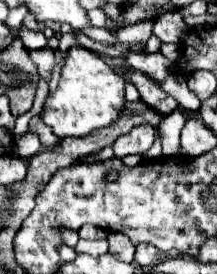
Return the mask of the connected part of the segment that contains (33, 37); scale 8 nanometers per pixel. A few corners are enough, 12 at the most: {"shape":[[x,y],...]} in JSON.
{"shape":[[19,28],[19,38],[29,50],[43,48],[47,38],[43,32]]}

